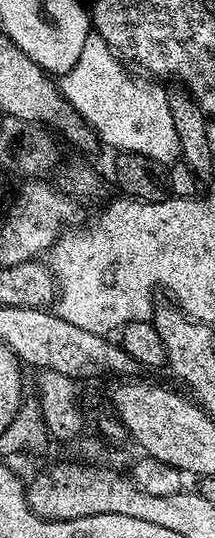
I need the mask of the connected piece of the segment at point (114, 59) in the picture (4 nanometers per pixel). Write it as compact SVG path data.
M90 33L86 43L79 48L77 59L59 80L60 91L68 102L82 115L85 122L95 130L97 138L112 147L113 150L125 153L146 155L155 162L165 165L173 164L180 156L180 143L174 119L169 107L169 94L157 82L141 77L130 79L125 64L100 36Z

